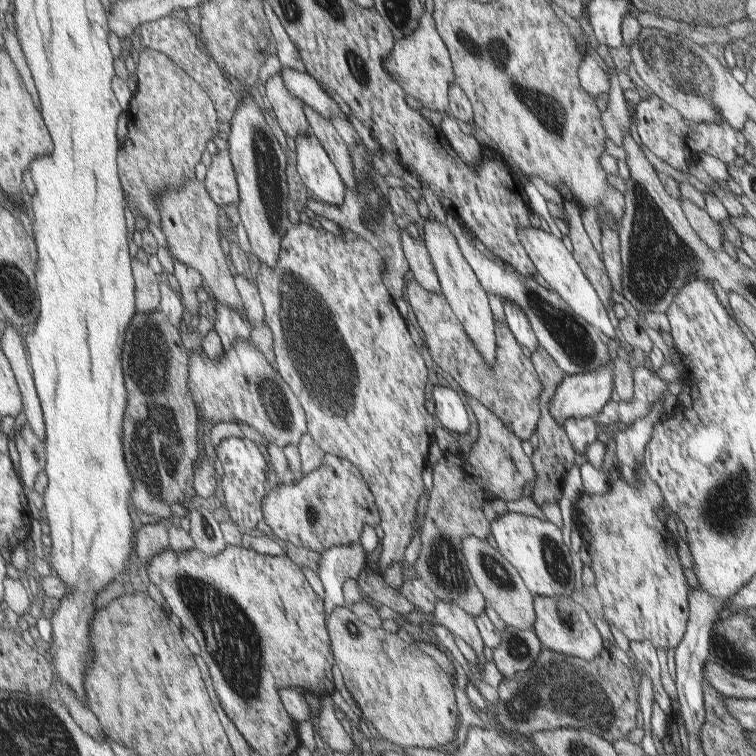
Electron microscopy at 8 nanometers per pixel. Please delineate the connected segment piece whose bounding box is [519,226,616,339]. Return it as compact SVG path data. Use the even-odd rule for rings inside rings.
M531 226L520 229L519 237L528 257L535 264L536 272L547 282L549 290L556 292L561 300L569 306L569 309L581 316L592 328L599 330L608 339L616 339L614 329L609 323L609 318L607 318L606 308L599 301L597 293L561 240L549 232Z

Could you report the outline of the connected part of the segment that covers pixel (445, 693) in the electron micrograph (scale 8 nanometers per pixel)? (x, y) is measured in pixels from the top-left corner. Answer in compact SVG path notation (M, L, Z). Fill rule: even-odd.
M335 606L330 611L327 628L333 663L341 673L343 685L381 738L403 749L412 746L436 748L453 738L458 708L455 708L455 700L449 684L450 676L433 662L433 658L421 652L414 642L403 642L395 632L385 632L381 626L378 628L366 626L350 608L344 606Z

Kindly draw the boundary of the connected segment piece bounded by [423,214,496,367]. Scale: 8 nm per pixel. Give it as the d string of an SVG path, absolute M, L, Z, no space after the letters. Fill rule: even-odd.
M431 214L429 219L425 219L423 233L424 246L434 267L444 300L447 302L451 313L461 324L464 334L469 338L482 362L487 367L491 367L494 362L493 348L496 348L496 344L493 344L493 318L491 318L491 312L487 306L484 288L480 286L471 266L457 246L455 236L448 230L447 226L439 224Z

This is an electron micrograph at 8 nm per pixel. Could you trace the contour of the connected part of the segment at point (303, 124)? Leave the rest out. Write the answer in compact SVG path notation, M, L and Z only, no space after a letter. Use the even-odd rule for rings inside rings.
M279 73L267 79L265 92L277 123L287 137L295 139L298 135L309 133L308 123L302 112L303 104L289 93Z

